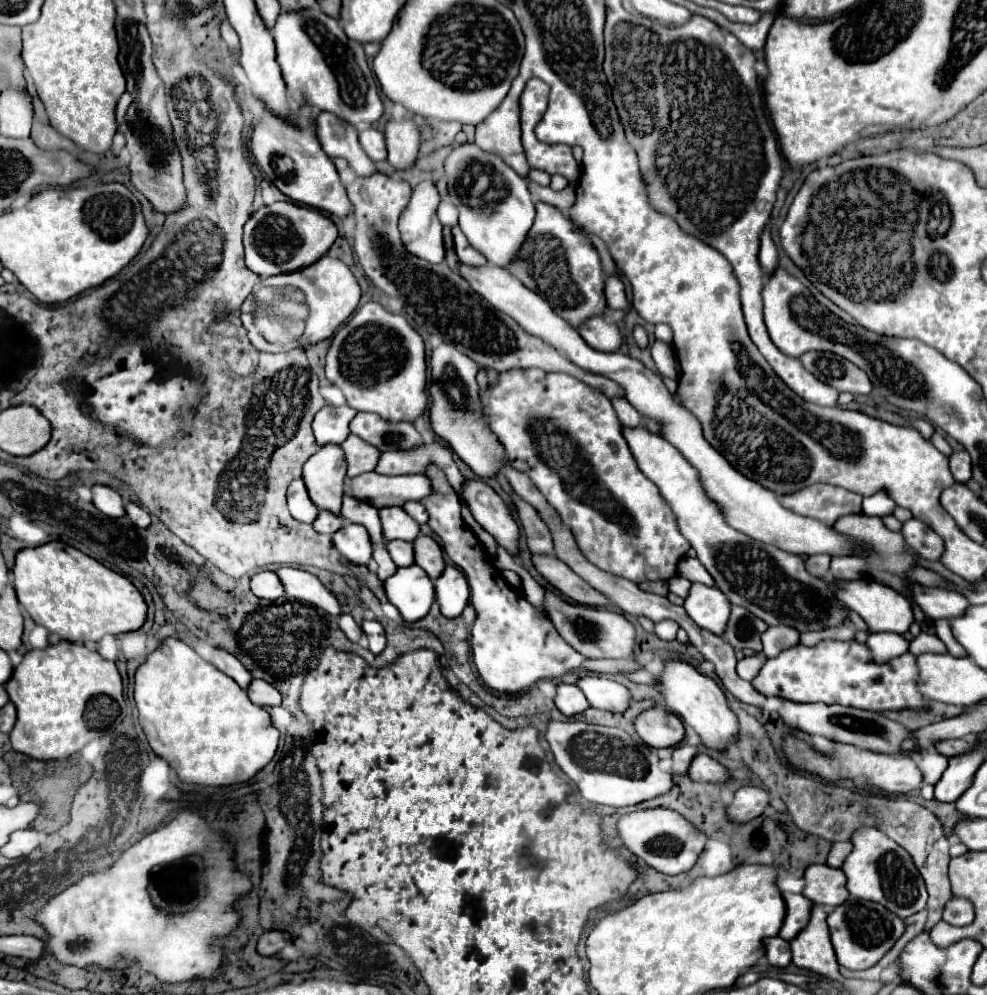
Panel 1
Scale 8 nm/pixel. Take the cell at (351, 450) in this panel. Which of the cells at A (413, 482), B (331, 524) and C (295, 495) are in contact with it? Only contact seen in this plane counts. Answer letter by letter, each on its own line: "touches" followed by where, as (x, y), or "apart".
A: touches (362, 473)
B: apart
C: apart

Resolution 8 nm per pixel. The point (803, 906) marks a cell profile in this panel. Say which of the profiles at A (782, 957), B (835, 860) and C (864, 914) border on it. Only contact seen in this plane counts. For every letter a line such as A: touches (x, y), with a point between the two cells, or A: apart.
A: touches (782, 938)
B: apart
C: apart

